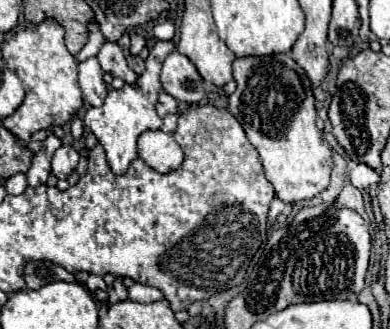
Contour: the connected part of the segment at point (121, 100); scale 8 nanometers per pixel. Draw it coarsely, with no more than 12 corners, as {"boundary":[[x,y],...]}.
{"boundary":[[157,41],[137,87],[111,89],[83,121],[115,175],[137,159],[137,137],[161,129],[161,65]]}

